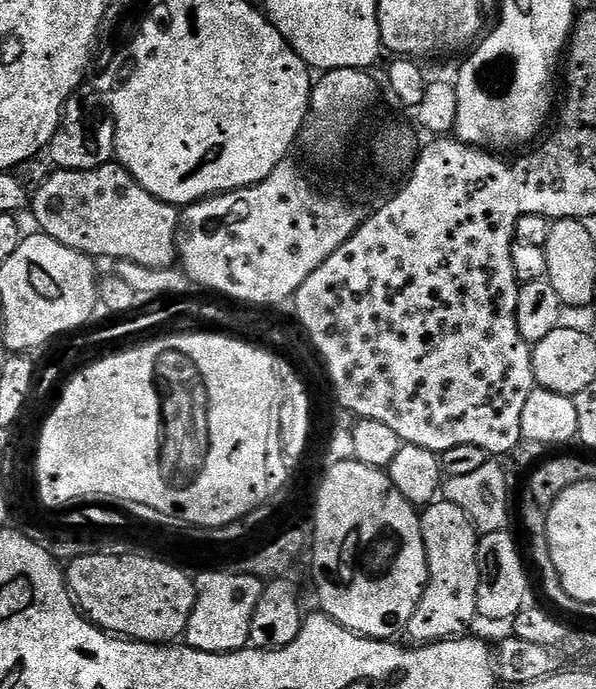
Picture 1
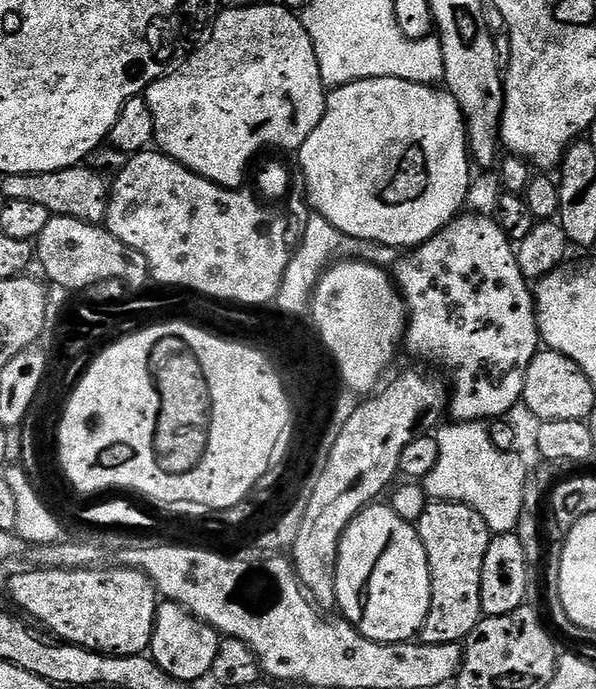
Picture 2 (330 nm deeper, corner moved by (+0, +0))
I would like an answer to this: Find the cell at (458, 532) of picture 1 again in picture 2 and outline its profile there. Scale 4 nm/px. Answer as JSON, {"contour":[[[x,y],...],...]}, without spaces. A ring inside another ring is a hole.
{"contour":[[[441,500],[428,503],[418,521],[418,531],[420,541],[424,543],[432,579],[430,610],[426,614],[419,639],[426,644],[460,644],[482,618],[482,562],[486,559],[486,550],[494,534],[488,529],[486,522],[482,522],[482,514],[478,514],[478,510],[470,510],[470,506],[465,504]]]}

